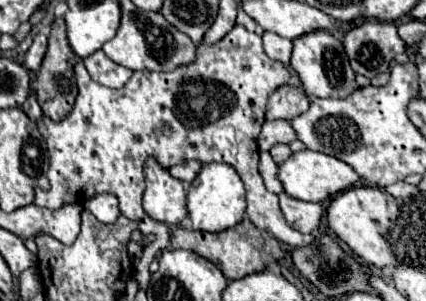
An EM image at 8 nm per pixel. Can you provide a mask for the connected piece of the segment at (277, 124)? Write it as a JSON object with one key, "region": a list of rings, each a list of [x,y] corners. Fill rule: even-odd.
{"region":[[[265,121],[257,143],[259,143],[261,151],[269,151],[277,143],[289,145],[295,139],[297,139],[297,135],[295,135],[289,121]]]}

